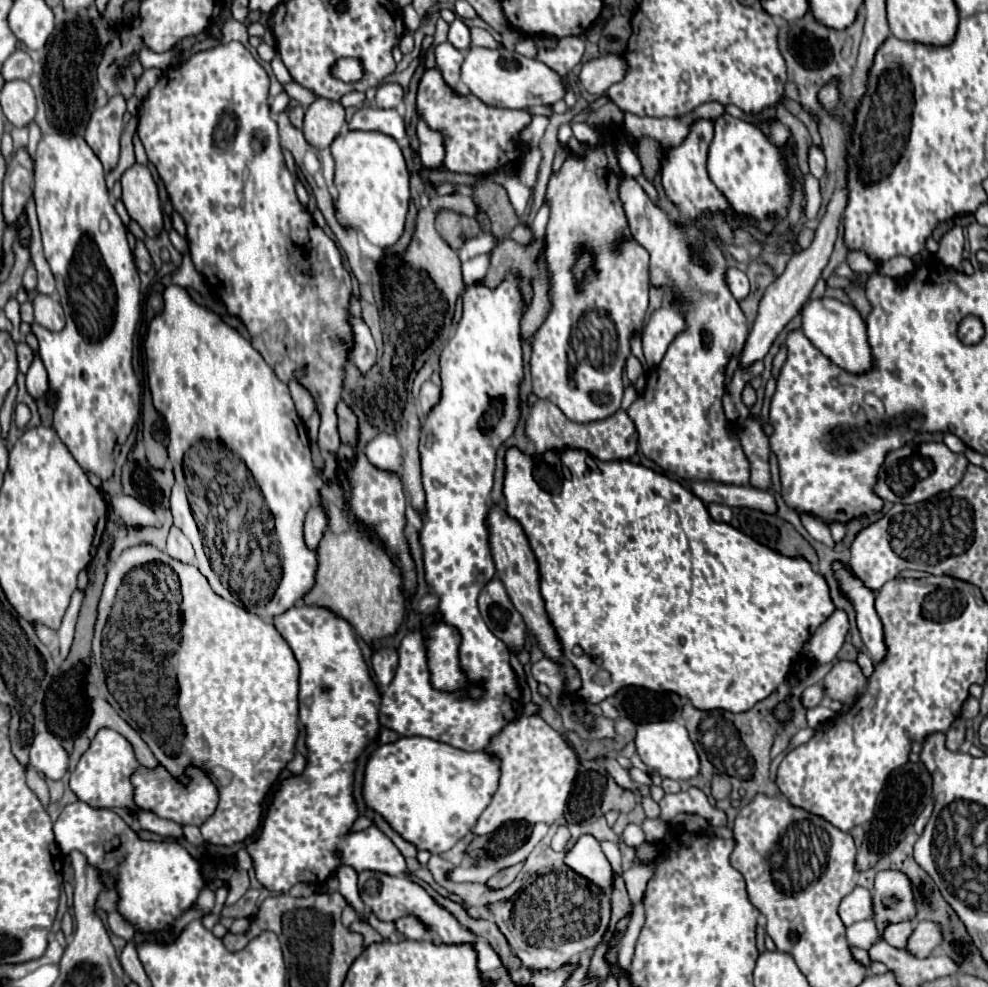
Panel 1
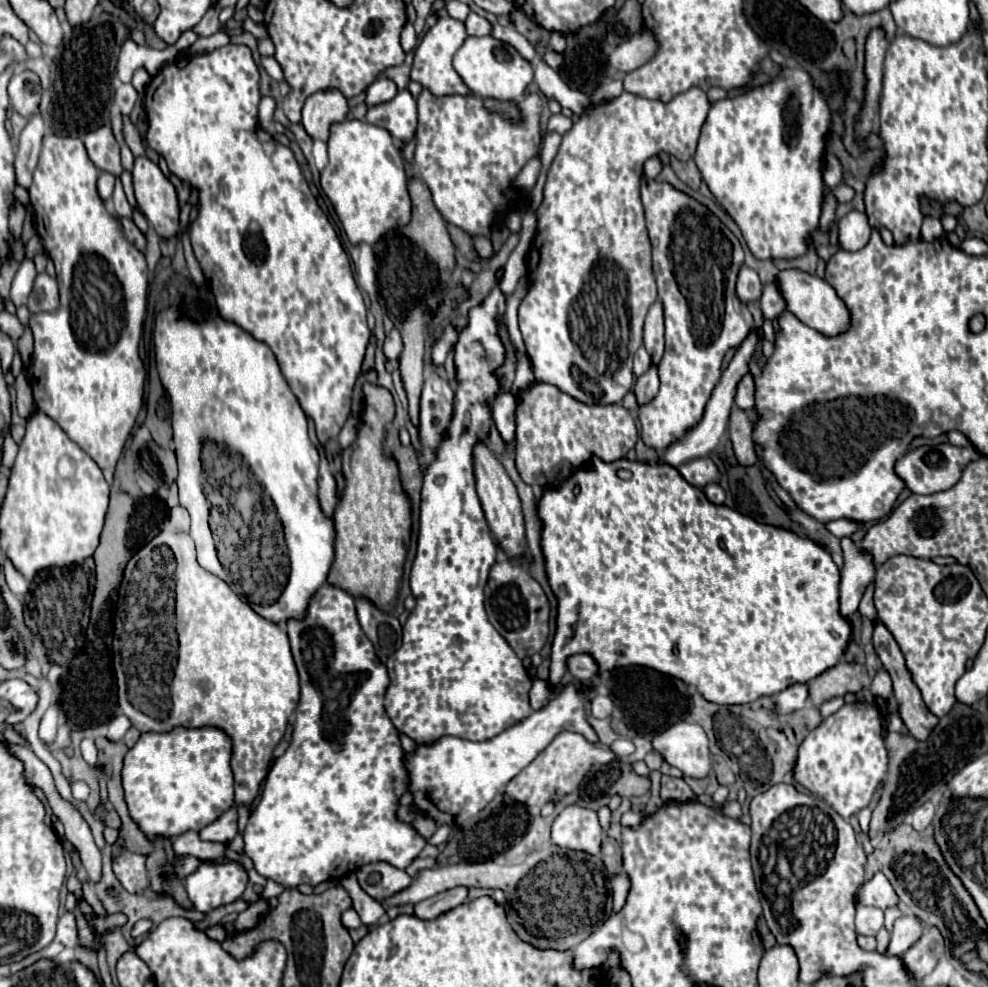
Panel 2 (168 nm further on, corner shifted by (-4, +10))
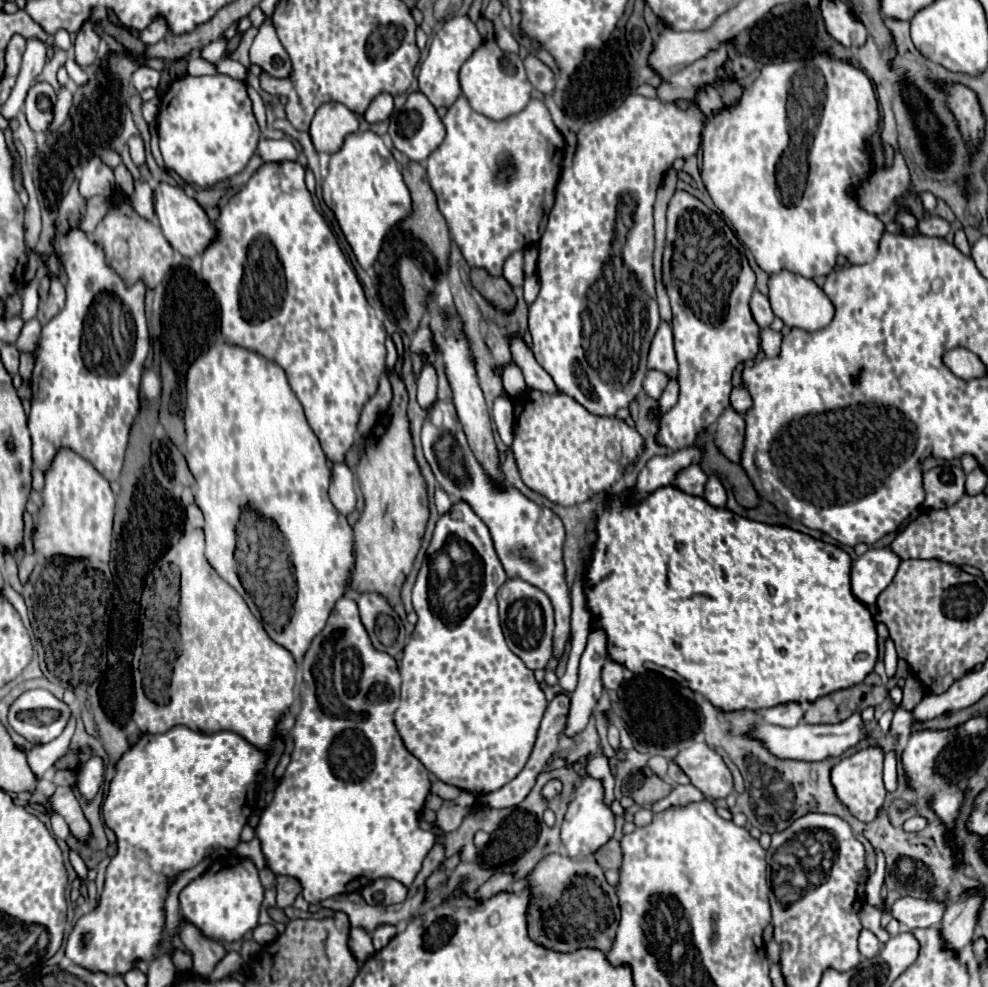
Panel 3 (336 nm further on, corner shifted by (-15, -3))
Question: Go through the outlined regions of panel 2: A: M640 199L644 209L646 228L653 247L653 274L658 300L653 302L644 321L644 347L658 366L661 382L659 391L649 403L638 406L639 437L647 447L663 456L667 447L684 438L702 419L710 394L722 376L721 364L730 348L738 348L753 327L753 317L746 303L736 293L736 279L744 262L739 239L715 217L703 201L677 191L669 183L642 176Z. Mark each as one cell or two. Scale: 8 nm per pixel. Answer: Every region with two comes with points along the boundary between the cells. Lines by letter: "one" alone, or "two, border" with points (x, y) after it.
A: two, border (658, 300), (663, 306), (664, 346), (662, 356), (657, 365)

